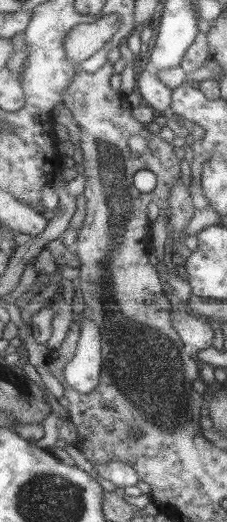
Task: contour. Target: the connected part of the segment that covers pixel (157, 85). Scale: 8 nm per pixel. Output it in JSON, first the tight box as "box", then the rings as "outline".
{"box":[135,69,171,114],"outline":[[[149,69],[141,71],[135,83],[145,105],[151,107],[156,114],[162,114],[165,110],[170,109],[171,89],[161,83],[152,71]]]}

